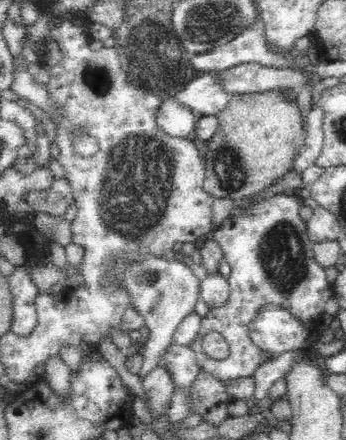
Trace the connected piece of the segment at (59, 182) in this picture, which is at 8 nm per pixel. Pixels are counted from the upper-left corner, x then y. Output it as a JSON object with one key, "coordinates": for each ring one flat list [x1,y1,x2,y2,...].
{"coordinates":[[67,178,56,179,49,189,29,190,24,200,33,208,50,215,64,216,69,204,74,201,74,189]]}

